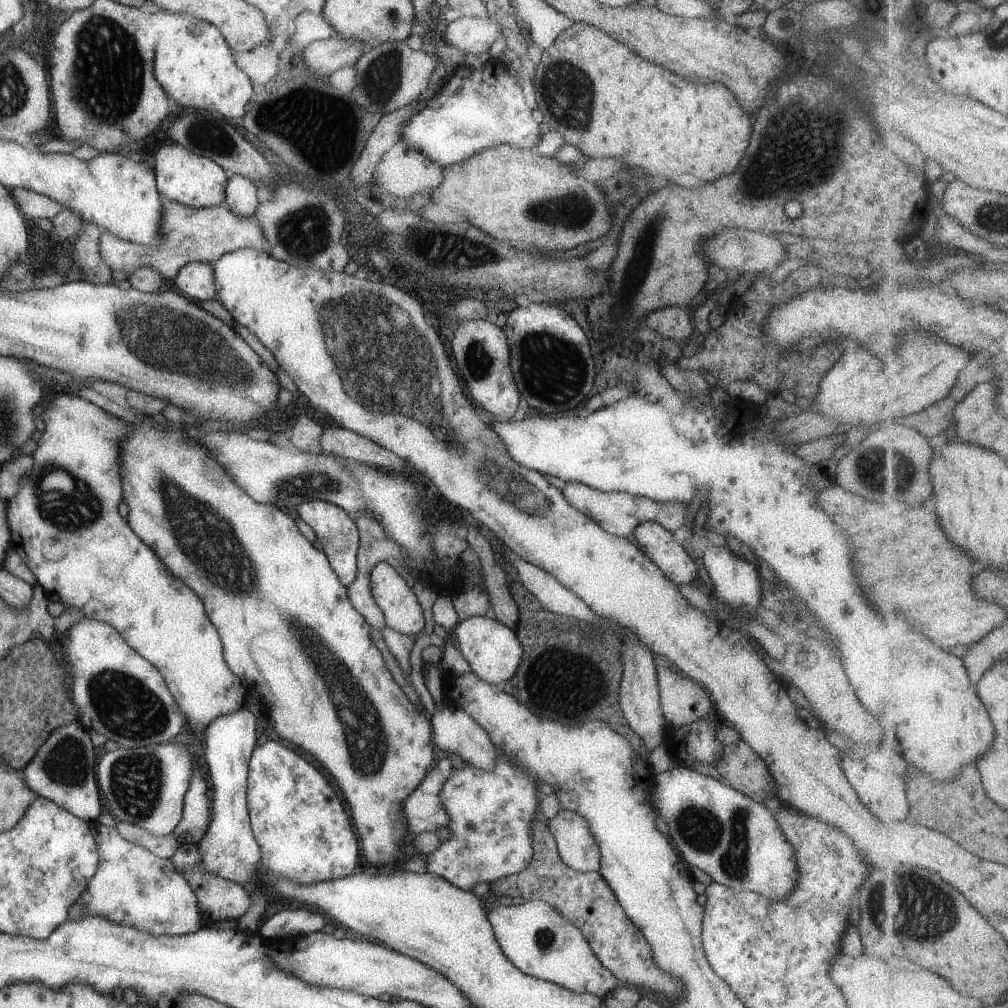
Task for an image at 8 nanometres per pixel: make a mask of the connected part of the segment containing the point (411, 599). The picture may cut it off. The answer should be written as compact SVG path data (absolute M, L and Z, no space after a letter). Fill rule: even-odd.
M385 561L376 562L370 570L368 585L374 603L382 610L386 626L399 634L417 634L423 629L421 606L405 580Z

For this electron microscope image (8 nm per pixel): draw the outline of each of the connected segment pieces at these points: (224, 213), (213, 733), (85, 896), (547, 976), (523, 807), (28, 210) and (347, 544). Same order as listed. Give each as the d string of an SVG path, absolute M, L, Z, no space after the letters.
M224 200L217 206L193 208L173 201L163 201L159 219L160 243L155 246L141 246L114 234L102 231L98 238L98 253L109 270L125 272L128 276L137 267L152 268L161 278L174 278L178 270L189 261L207 264L214 263L222 254L235 249L264 250L266 242L262 228L253 216L236 217L226 206Z
M245 706L236 711L219 715L206 726L203 738L205 768L211 778L210 815L205 832L198 840L199 864L212 875L236 882L249 895L250 903L246 911L236 919L235 929L247 933L257 932L259 918L265 912L265 896L260 888L260 850L253 836L246 805L248 762L257 742L257 719Z
M90 823L98 852L95 874L81 896L68 907L68 918L105 917L109 922L135 927L151 936L184 935L203 926L195 893L175 870L171 859L162 859L127 842L116 827Z
M533 900L495 906L486 914L486 920L492 926L502 954L523 974L552 982L577 994L587 993L602 999L619 986L618 980L591 952L581 931L548 903Z
M499 753L491 771L464 764L462 769L452 768L450 777L438 794L448 816L447 829L451 831L451 837L440 842L438 848L426 856L426 871L444 878L457 888L471 892L470 888L479 882L492 883L522 871L527 866L533 852L530 824L539 817L536 810L539 799L536 796L537 781Z
M14 188L9 191L12 193L18 211L24 218L30 220L37 218L50 219L63 209L56 200L43 196L43 194L37 194L24 188Z
M303 501L295 509L299 518L313 530L317 542L321 544L321 552L326 556L339 582L344 587L349 586L356 575L356 554L359 546L358 530L353 516L325 501Z

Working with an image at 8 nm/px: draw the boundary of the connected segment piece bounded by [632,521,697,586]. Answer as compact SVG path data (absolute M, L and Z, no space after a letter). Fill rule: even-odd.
M645 521L639 523L632 533L636 547L663 571L669 581L674 582L677 586L692 582L697 574L697 566L683 547L673 539L670 531L656 522Z

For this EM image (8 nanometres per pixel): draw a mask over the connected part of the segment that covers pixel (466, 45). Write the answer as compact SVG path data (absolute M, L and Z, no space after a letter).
M493 10L485 18L458 17L446 26L443 41L465 53L477 55L485 52L494 40L502 36L497 17L498 13Z

